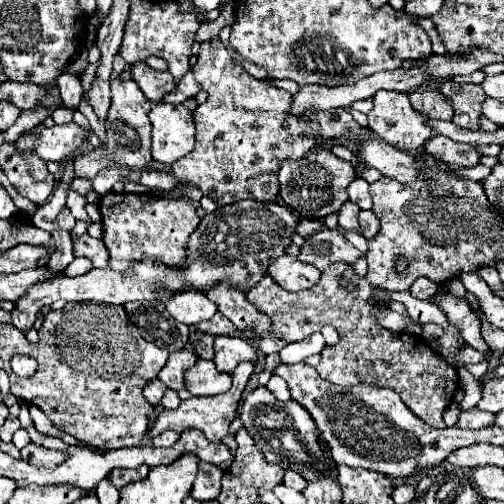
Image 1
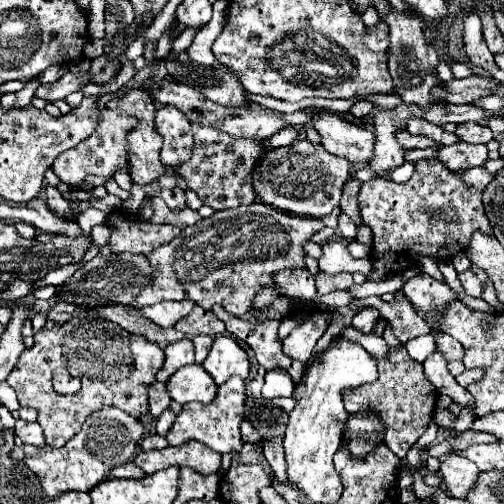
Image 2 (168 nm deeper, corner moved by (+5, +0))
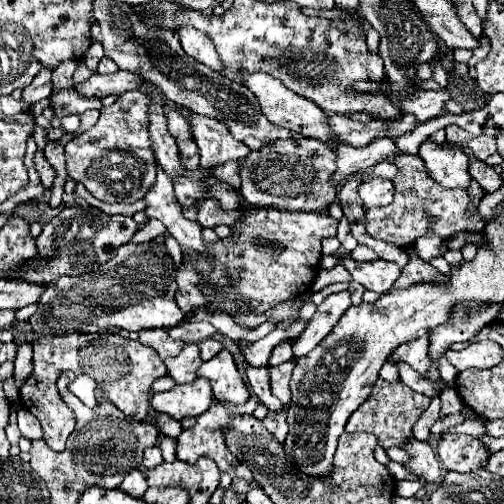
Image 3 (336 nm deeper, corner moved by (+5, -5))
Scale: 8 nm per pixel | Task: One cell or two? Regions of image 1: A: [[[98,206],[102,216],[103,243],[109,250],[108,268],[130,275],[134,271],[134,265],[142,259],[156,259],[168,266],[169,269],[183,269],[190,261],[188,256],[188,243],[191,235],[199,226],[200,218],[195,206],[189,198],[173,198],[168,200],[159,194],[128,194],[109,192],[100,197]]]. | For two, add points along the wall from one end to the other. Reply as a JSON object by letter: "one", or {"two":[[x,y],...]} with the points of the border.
{"A":"one"}

